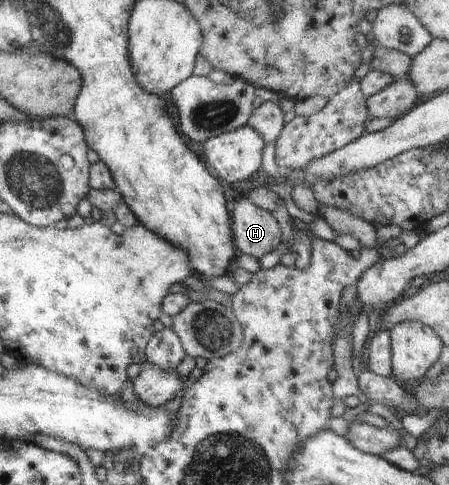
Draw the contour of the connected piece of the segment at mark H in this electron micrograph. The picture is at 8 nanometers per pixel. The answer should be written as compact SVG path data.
M247 196L236 203L232 221L235 245L241 252L261 259L263 255L283 247L277 219Z

